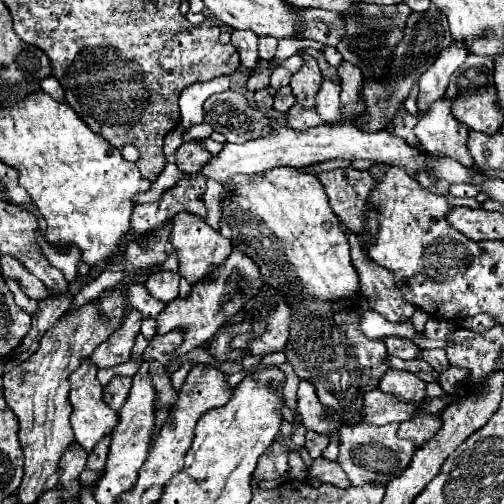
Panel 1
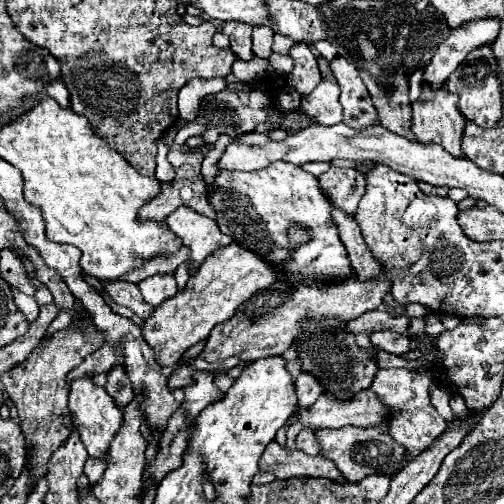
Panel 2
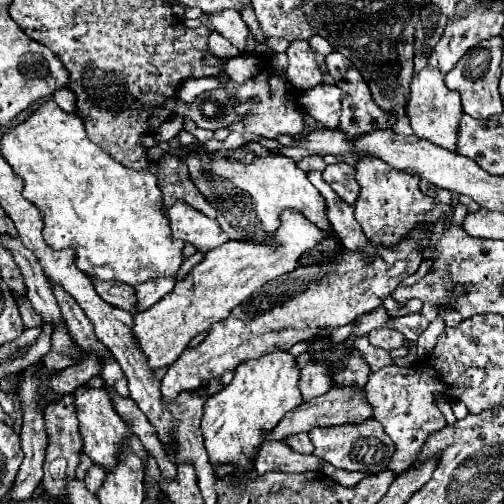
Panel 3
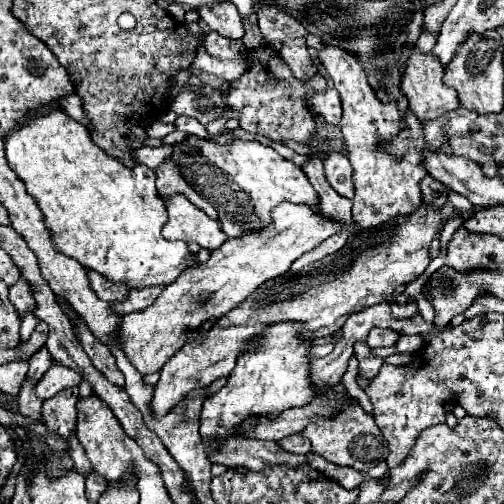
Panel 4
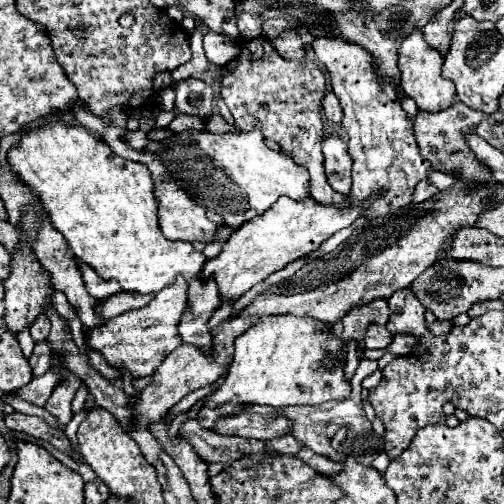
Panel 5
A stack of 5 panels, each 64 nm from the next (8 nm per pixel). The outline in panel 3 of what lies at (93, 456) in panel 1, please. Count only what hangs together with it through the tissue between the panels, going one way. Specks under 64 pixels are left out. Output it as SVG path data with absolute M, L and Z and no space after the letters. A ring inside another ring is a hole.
M92 466L92 468L88 470L86 478L84 478L84 482L86 482L86 488L88 488L92 494L96 494L96 492L102 488L102 484L104 484L104 478L106 478L106 472L104 472L104 468Z

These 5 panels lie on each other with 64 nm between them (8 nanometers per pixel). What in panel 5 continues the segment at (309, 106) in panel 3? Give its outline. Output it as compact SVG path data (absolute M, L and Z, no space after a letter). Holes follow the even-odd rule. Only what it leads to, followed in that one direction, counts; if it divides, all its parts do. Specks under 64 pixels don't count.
M332 91L324 96L324 114L330 122L342 121L342 107L336 98L336 94Z

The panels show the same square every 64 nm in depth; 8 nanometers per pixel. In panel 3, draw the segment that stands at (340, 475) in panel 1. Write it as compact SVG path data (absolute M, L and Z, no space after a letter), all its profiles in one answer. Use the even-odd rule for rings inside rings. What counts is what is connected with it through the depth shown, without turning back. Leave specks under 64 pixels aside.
M266 440L262 442L260 450L256 452L254 458L254 470L258 474L270 472L270 470L280 470L280 472L306 472L306 470L318 470L320 468L320 458L316 456L304 456L292 452L284 442L278 440Z

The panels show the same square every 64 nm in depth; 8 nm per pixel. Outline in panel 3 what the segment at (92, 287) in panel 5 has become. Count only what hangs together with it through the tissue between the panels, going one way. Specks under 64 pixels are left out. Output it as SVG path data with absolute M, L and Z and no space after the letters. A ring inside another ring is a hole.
M92 278L92 284L98 292L98 296L102 300L106 300L108 304L114 304L118 308L124 308L124 310L130 310L132 314L136 312L134 310L134 302L136 302L136 296L134 296L134 288L128 286L128 284L120 284L120 282L102 282L98 278Z

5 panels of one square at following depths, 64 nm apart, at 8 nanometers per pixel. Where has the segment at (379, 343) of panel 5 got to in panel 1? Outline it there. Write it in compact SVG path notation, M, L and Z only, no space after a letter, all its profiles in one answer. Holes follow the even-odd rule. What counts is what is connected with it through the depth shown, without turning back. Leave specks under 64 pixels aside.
M386 336L386 338L380 338L384 342L384 346L388 348L388 354L392 356L398 356L402 360L412 360L412 358L418 358L418 346L412 344L412 340L408 338L400 338L400 336Z

